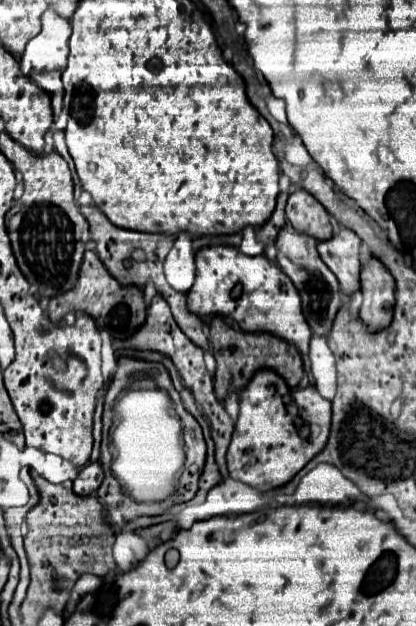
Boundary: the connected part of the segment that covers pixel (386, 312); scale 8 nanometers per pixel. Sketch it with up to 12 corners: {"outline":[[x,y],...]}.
{"outline":[[369,256],[361,266],[361,320],[381,330],[393,316],[395,280]]}

